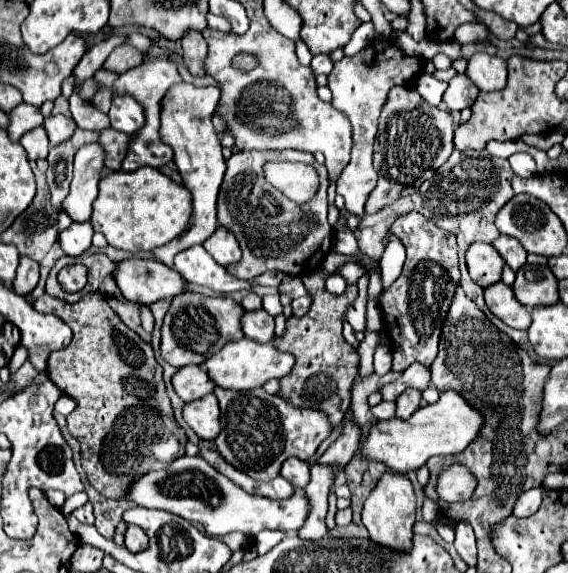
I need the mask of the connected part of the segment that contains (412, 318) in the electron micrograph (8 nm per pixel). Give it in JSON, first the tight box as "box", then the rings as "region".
{"box":[378,211,460,371],"region":[[[416,211],[400,215],[390,225],[388,235],[396,235],[406,249],[406,261],[400,277],[378,295],[384,329],[392,343],[392,370],[404,371],[416,361],[430,369],[438,353],[440,327],[452,303],[452,291],[460,281],[456,237],[442,231]]]}

